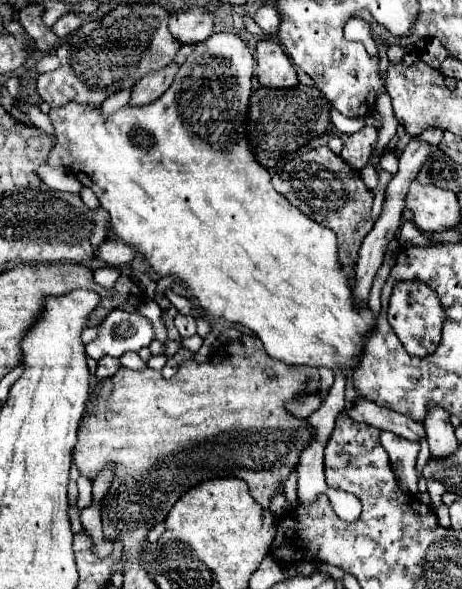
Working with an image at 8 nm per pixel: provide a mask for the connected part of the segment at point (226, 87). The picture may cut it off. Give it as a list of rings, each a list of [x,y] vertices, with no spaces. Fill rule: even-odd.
[[[221,32],[221,34],[213,34],[211,38],[207,38],[205,42],[199,42],[195,46],[193,54],[179,68],[179,72],[173,80],[173,86],[169,86],[167,92],[161,98],[157,98],[153,104],[139,106],[139,108],[125,106],[111,116],[103,116],[103,112],[99,108],[83,106],[79,102],[69,102],[69,106],[51,108],[49,118],[55,128],[57,144],[51,150],[49,164],[67,168],[71,174],[75,174],[75,178],[83,186],[91,188],[95,192],[95,196],[99,198],[101,208],[105,208],[111,214],[111,230],[123,242],[127,242],[129,246],[143,252],[149,258],[151,266],[161,276],[169,276],[169,274],[179,276],[183,280],[183,284],[191,290],[191,296],[195,298],[195,306],[205,312],[205,318],[211,324],[227,322],[227,324],[239,324],[239,326],[251,330],[251,334],[255,334],[263,342],[267,354],[285,364],[305,364],[305,366],[315,366],[315,368],[325,366],[333,372],[337,368],[351,370],[351,368],[359,366],[359,356],[363,354],[365,338],[369,336],[369,332],[375,326],[375,316],[369,310],[369,306],[357,306],[357,302],[351,294],[349,276],[343,272],[339,258],[337,258],[335,232],[327,230],[325,226],[319,226],[317,222],[307,218],[303,212],[299,212],[295,206],[291,206],[291,202],[287,198],[277,194],[275,188],[271,186],[271,174],[261,164],[257,164],[257,160],[253,158],[253,154],[249,150],[247,134],[243,130],[245,128],[243,116],[247,114],[249,96],[253,90],[253,86],[251,86],[253,66],[255,66],[255,60],[253,60],[249,48],[245,46],[245,42],[237,34]]]

